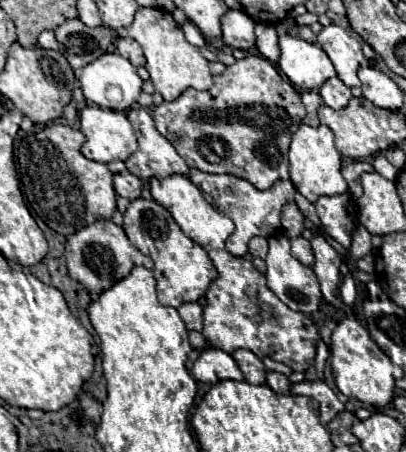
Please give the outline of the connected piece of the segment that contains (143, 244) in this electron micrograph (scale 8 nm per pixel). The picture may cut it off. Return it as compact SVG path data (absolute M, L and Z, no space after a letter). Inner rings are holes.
M138 198L130 202L124 214L124 232L130 242L154 260L154 278L158 282L158 300L164 306L178 308L184 302L196 302L208 290L210 282L218 276L214 264L200 244L190 240L174 222L170 212L154 200Z

